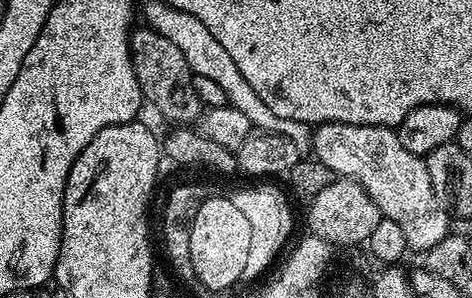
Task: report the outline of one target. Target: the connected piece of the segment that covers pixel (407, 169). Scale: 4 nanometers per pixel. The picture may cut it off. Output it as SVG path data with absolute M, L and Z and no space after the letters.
M321 122L314 127L309 146L315 149L314 157L325 164L325 168L338 177L351 178L373 196L373 204L377 204L380 215L394 220L403 229L412 251L426 252L433 244L441 244L452 229L447 219L448 207L441 194L439 199L435 191L437 184L429 180L426 161L420 155L406 151L392 127Z

